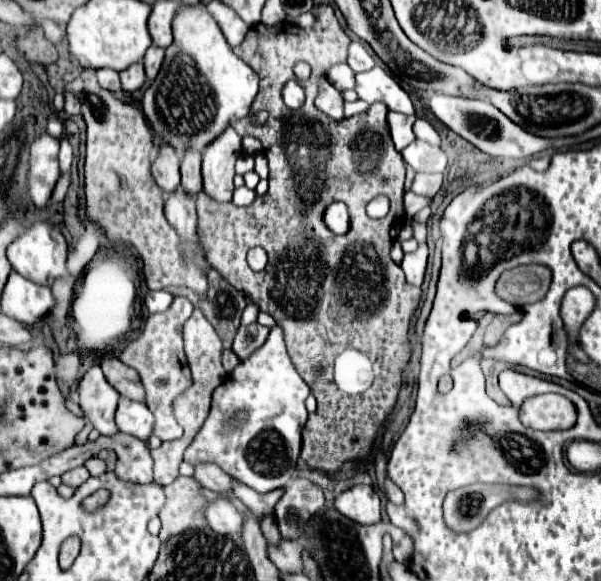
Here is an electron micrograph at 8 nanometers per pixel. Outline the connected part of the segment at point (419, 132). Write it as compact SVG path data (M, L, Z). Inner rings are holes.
M416 119L413 125L413 131L416 139L426 141L429 145L440 145L440 135L433 125L430 125L426 119Z

